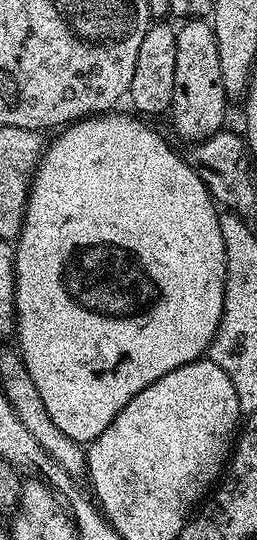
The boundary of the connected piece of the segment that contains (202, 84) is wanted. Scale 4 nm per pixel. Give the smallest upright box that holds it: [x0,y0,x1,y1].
[170,19,230,143]

